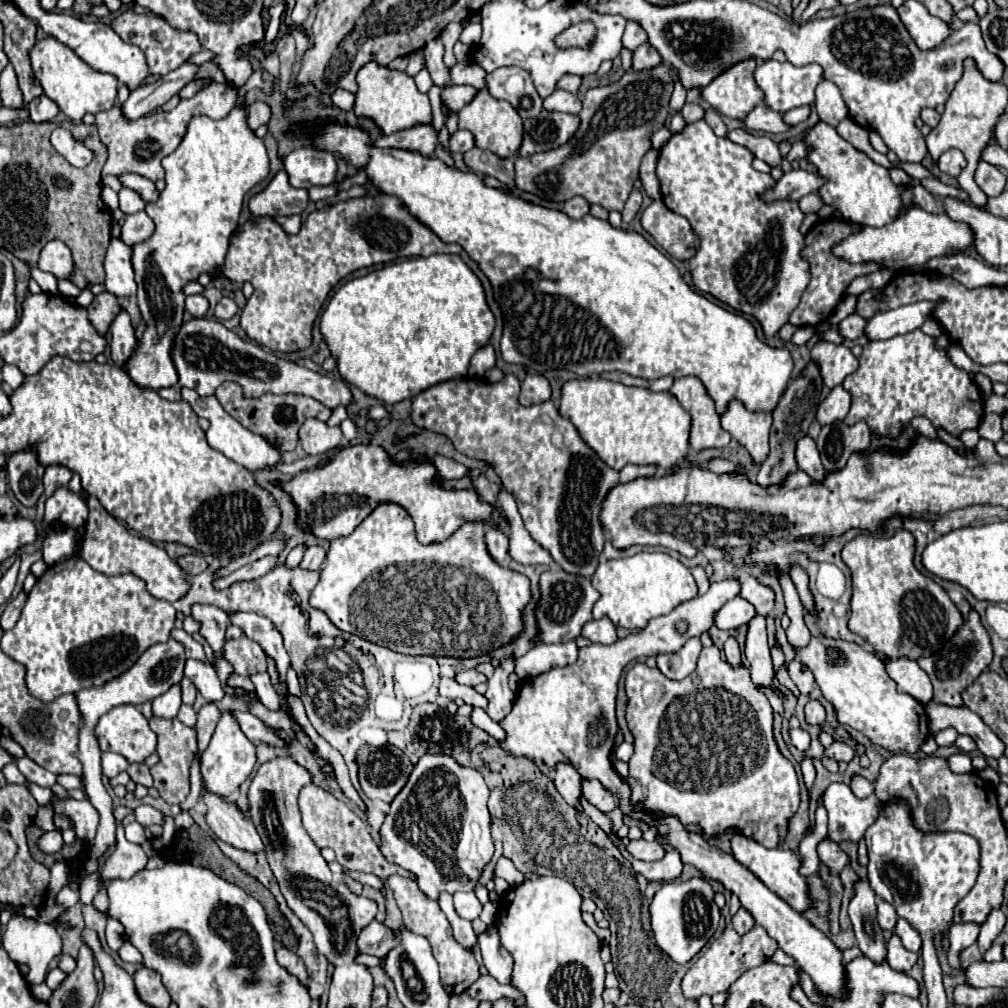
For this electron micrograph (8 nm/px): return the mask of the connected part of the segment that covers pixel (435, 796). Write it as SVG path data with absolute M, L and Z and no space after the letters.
M444 754L422 756L420 762L414 766L414 772L410 774L408 784L390 804L390 812L386 814L386 820L382 824L384 846L380 850L384 858L416 874L416 882L420 890L432 900L438 900L438 894L442 890L450 894L458 890L464 890L464 892L474 890L484 864L488 864L488 860L494 854L494 842L490 836L490 812L486 808L488 796L490 796L490 790L484 778L480 776L480 772L458 766L454 758Z

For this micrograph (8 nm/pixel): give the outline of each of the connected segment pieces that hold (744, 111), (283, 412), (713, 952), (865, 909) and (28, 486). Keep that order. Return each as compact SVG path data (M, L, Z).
M754 58L732 66L714 78L706 88L702 88L704 100L712 104L722 116L744 120L752 108L764 104L764 92L754 80L754 70Z
M232 382L220 384L220 388L216 388L214 396L222 404L222 408L232 418L236 418L246 430L262 434L264 438L268 438L282 452L292 452L294 450L294 446L298 444L298 430L300 430L300 426L304 424L306 418L318 418L318 420L326 422L330 418L330 412L332 412L330 408L320 404L318 400L308 398L308 396L296 396L296 394L276 396L276 394L266 392L264 396L258 396L258 398L246 398L242 394L242 388L238 384L232 384Z
M754 924L754 928L744 936L736 934L732 926L726 926L726 930L720 932L720 936L706 948L706 952L686 972L682 980L682 992L686 998L700 998L702 994L714 996L718 992L726 992L730 984L736 982L748 968L756 968L762 962L768 962L776 952L776 948L778 944L764 932L764 928L760 928L760 924Z
M868 880L856 882L856 896L850 902L848 914L858 940L858 948L866 958L876 964L886 960L886 940L882 928L876 926L876 894L868 886Z
M32 450L14 452L8 458L6 474L8 474L8 482L14 496L24 506L36 506L40 494L44 492L44 486L42 486L44 466L38 462L36 452Z

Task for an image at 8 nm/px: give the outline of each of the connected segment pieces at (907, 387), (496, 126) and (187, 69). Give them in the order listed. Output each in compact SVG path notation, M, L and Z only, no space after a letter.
M914 330L888 340L870 340L860 356L860 368L842 382L852 396L852 406L844 424L864 420L876 436L898 438L914 416L928 418L936 430L946 430L960 438L964 430L980 426L984 398L972 376L954 366L946 350L936 346L936 338Z
M480 90L470 104L466 104L458 114L458 128L470 130L476 138L476 146L490 150L502 158L508 158L518 152L522 144L522 118L512 108L512 104L504 100L496 100L488 94L488 90Z
M184 62L180 68L168 72L158 82L148 82L142 88L130 92L128 100L120 106L122 116L126 120L138 120L140 116L154 112L172 96L176 96L188 82L192 82L194 74L196 74L196 64Z

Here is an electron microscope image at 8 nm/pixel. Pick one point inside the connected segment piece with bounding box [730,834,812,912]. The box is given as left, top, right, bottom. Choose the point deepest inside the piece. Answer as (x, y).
(779, 869)

